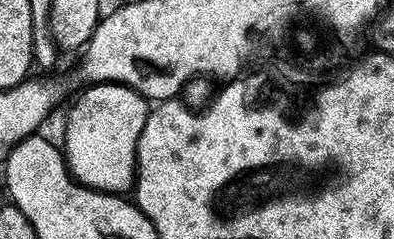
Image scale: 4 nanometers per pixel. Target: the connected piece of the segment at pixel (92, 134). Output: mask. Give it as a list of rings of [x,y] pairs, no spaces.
[[[95,83],[74,103],[66,115],[66,132],[60,138],[66,166],[73,178],[92,191],[126,193],[133,188],[138,166],[138,142],[144,121],[150,116],[151,104],[138,91],[123,83]]]

